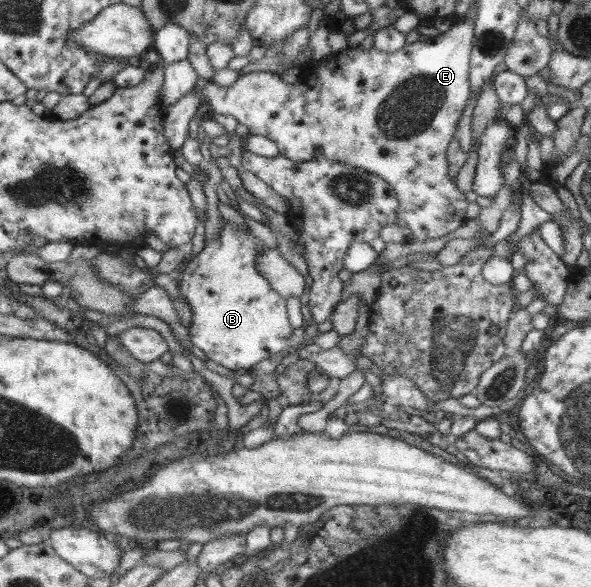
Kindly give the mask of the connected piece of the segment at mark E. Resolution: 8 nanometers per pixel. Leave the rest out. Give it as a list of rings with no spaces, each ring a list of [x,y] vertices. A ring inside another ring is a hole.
[[[464,17],[459,21],[453,20],[451,27],[446,32],[440,33],[435,37],[430,37],[427,40],[418,40],[411,44],[406,43],[400,50],[393,53],[382,52],[374,45],[371,48],[365,48],[362,45],[357,45],[353,48],[348,46],[341,53],[333,53],[327,65],[310,63],[306,66],[300,66],[300,76],[294,84],[286,83],[278,73],[273,73],[272,71],[251,71],[240,75],[229,88],[220,86],[214,82],[199,81],[194,89],[196,89],[197,95],[206,103],[206,108],[212,108],[215,114],[234,116],[240,124],[248,127],[250,131],[249,135],[262,136],[275,142],[280,155],[294,162],[308,162],[318,156],[322,156],[334,162],[363,168],[370,171],[373,175],[380,177],[396,192],[396,198],[399,202],[396,223],[402,226],[402,228],[411,230],[411,234],[416,241],[424,242],[444,236],[449,232],[454,232],[454,230],[460,228],[468,220],[466,218],[466,208],[469,203],[466,201],[466,195],[456,186],[456,177],[449,176],[448,174],[446,155],[448,145],[458,130],[458,120],[460,120],[462,111],[471,94],[469,90],[469,64],[474,37],[473,20],[470,17]]]

